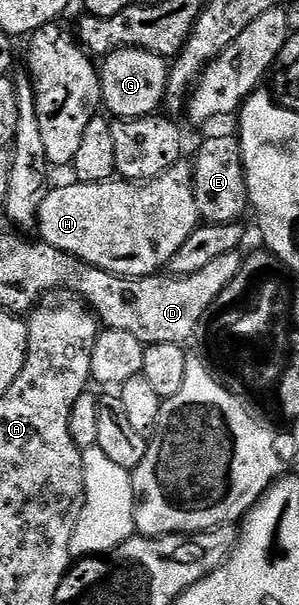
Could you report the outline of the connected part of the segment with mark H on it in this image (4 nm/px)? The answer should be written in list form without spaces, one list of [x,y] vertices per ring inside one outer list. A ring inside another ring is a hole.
[[[180,160],[177,165],[170,167],[162,175],[158,175],[149,181],[135,182],[126,181],[123,179],[113,179],[103,181],[102,183],[71,183],[72,185],[60,185],[49,188],[48,195],[42,205],[40,205],[38,221],[36,226],[37,233],[39,232],[41,242],[45,245],[52,246],[55,249],[61,250],[72,257],[79,258],[84,264],[97,266],[99,269],[107,271],[107,273],[118,274],[120,277],[147,277],[153,276],[159,272],[161,268],[167,266],[167,263],[177,254],[182,244],[186,243],[190,235],[196,228],[199,228],[202,218],[198,211],[197,201],[194,195],[194,187],[192,186],[192,167],[187,160]]]

